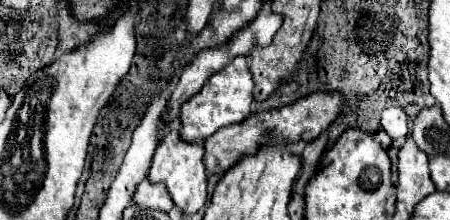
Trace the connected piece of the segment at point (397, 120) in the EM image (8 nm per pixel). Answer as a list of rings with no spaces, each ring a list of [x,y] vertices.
[[[397,106],[383,110],[383,114],[381,114],[381,128],[383,128],[393,140],[405,138],[405,136],[409,134],[407,114],[405,114],[401,108],[397,108]]]

